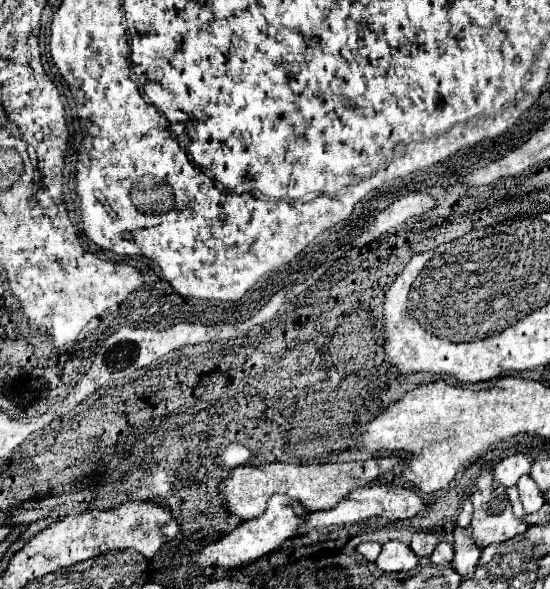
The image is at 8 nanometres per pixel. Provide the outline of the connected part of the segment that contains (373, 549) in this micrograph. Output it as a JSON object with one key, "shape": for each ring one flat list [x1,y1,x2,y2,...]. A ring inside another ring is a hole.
{"shape":[[372,541,360,543,360,545,356,547,356,551,358,551,360,555,364,555,368,561,376,561,378,555,380,555,380,549,382,549,382,545,380,545,380,543,372,543]]}

